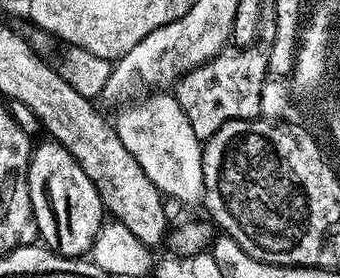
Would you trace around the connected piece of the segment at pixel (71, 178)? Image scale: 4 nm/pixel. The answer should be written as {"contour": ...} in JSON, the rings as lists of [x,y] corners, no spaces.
{"contour":[[[50,138],[44,141],[44,144],[34,145],[27,171],[29,198],[39,231],[38,239],[61,256],[86,257],[105,223],[105,209],[97,194],[97,186],[93,186],[89,174],[81,170],[77,158],[73,158],[65,146]]]}

